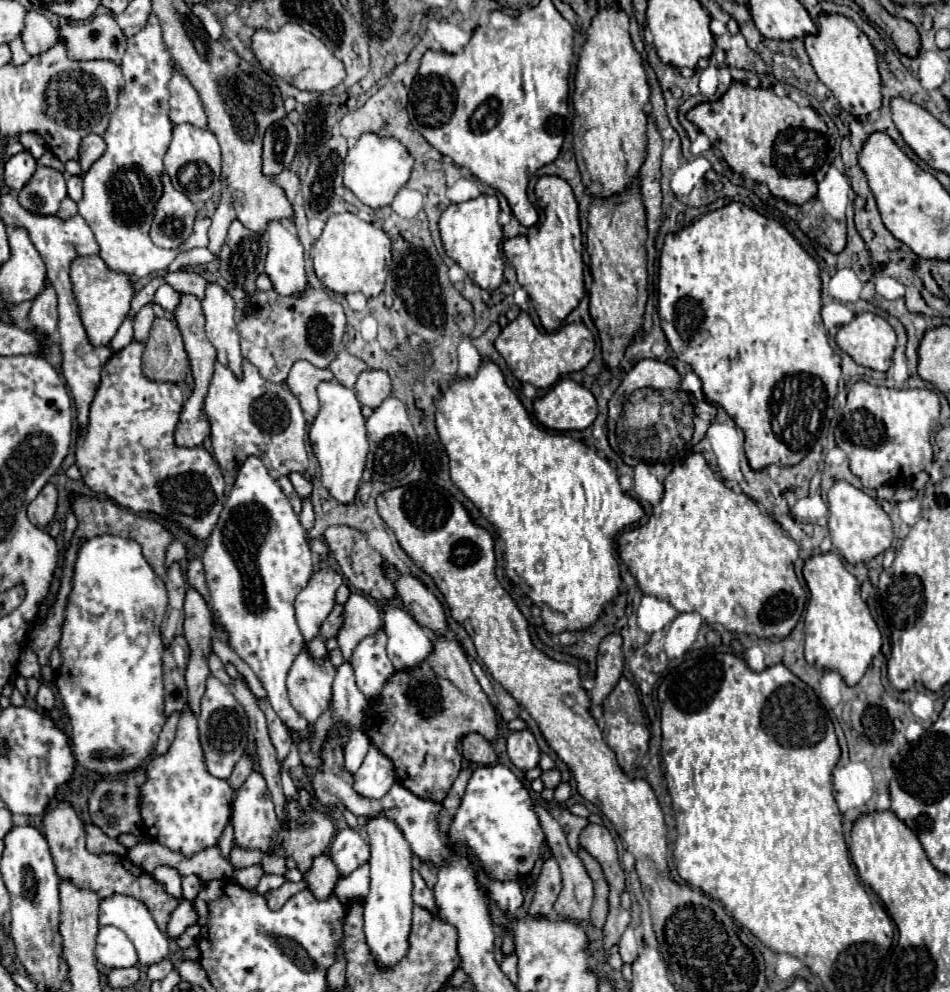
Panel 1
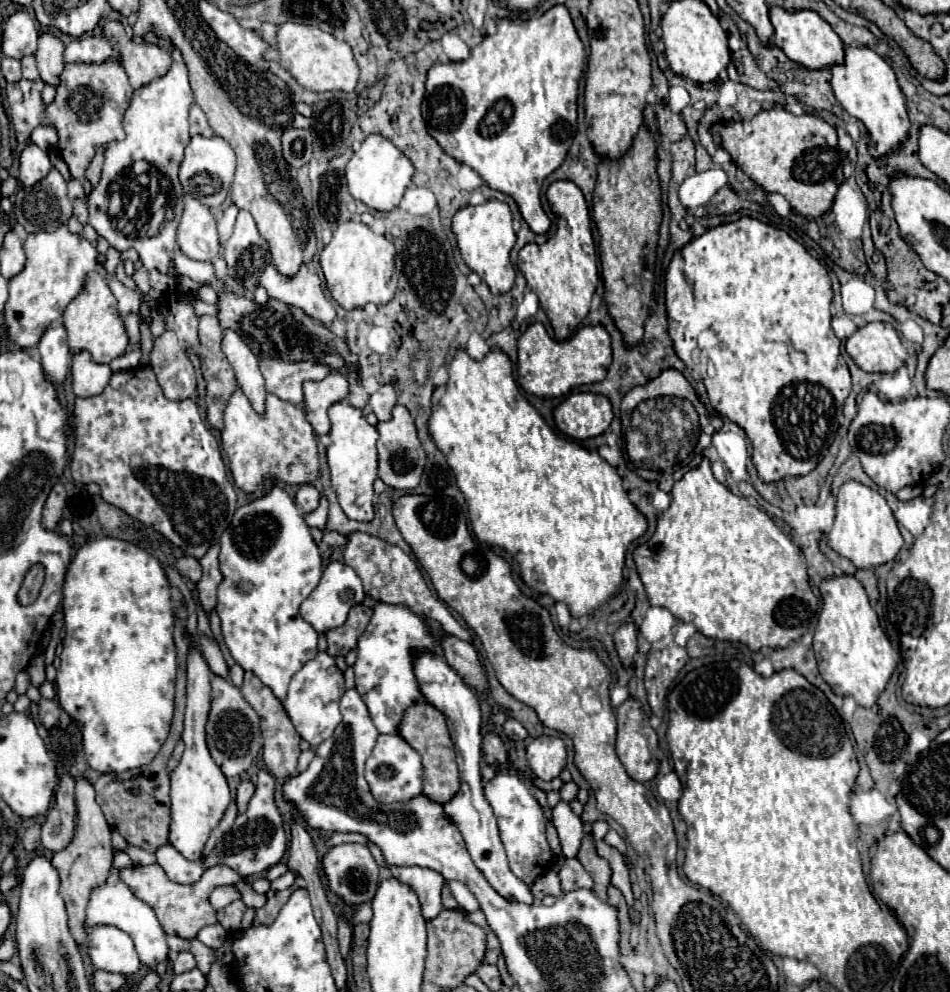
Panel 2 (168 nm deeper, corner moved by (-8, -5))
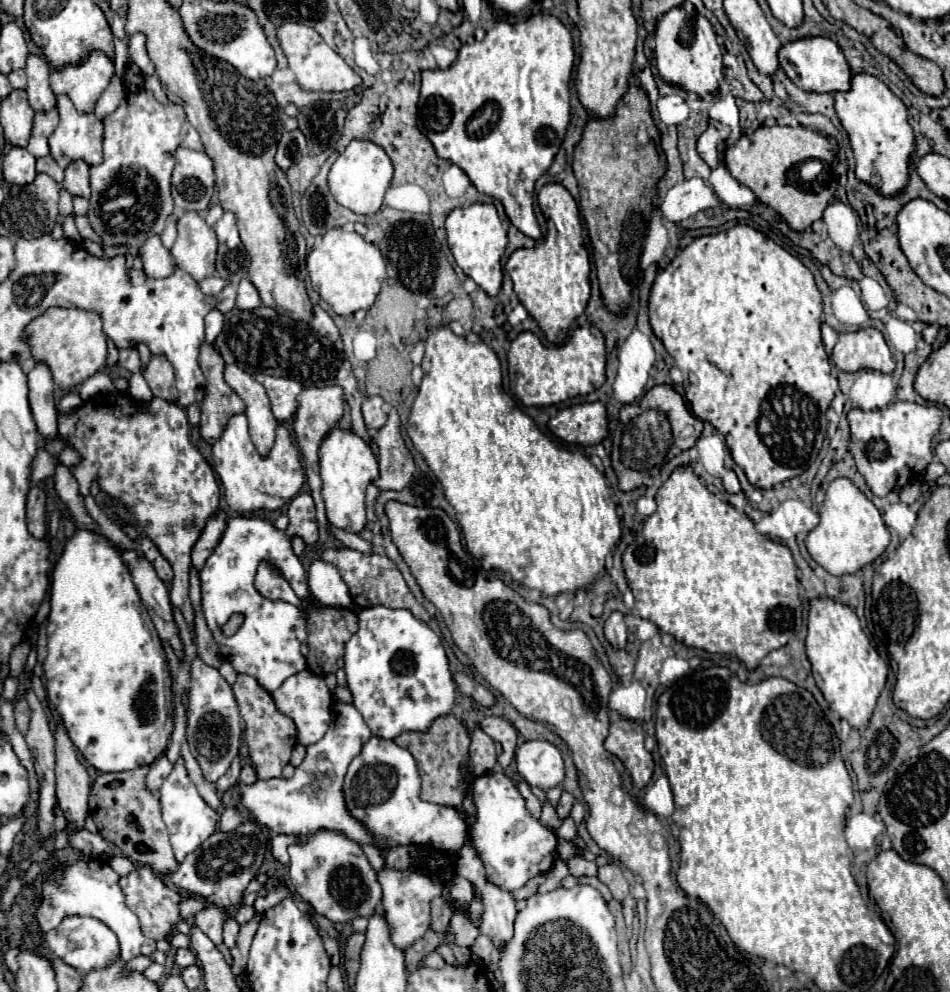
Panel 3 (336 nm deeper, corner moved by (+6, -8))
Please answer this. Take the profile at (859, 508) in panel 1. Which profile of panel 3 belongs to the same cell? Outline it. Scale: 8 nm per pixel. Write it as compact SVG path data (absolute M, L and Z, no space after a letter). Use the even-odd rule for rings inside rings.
M837 478L829 484L825 502L819 508L821 522L805 540L811 558L833 576L855 574L865 564L877 560L889 546L889 530L871 500L847 478Z

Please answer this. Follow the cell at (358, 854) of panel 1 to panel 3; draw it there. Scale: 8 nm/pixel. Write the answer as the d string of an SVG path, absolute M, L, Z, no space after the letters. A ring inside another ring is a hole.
M319 830L307 836L307 844L289 846L289 876L297 894L331 922L349 922L357 916L371 916L381 900L381 886L361 846L343 834Z

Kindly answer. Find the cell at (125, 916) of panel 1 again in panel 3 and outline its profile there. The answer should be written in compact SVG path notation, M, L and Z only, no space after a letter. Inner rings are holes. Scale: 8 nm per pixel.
M99 858L79 860L77 864L67 868L65 878L59 886L51 882L41 882L39 894L43 900L35 910L35 918L41 932L51 932L53 928L57 928L57 924L61 924L61 920L65 920L65 916L91 916L107 924L117 934L123 960L131 960L139 954L151 956L155 952L155 942L143 936L137 916L125 906L125 896L119 888L119 876L109 868L107 862Z

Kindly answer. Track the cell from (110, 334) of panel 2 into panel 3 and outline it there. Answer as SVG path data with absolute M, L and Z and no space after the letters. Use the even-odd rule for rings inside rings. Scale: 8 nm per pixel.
M49 308L27 326L25 334L29 336L33 358L47 362L53 380L63 390L81 384L107 362L107 338L101 330L101 316L97 316L97 312L83 308Z

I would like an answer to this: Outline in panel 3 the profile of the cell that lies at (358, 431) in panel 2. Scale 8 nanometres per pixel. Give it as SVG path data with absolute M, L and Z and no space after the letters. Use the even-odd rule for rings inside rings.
M337 426L329 432L329 436L325 436L319 448L319 464L321 464L321 480L323 480L321 494L325 500L329 522L337 528L359 534L367 522L365 488L379 474L377 456L361 436L357 436L353 430L343 430L341 426Z

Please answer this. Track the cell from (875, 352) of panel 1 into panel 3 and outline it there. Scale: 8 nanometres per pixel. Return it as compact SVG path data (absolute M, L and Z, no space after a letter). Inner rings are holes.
M861 328L851 334L839 334L839 342L835 344L831 358L833 358L835 366L843 372L857 372L857 370L867 368L867 370L879 370L879 372L891 374L895 370L895 358L889 352L883 334L875 328Z

